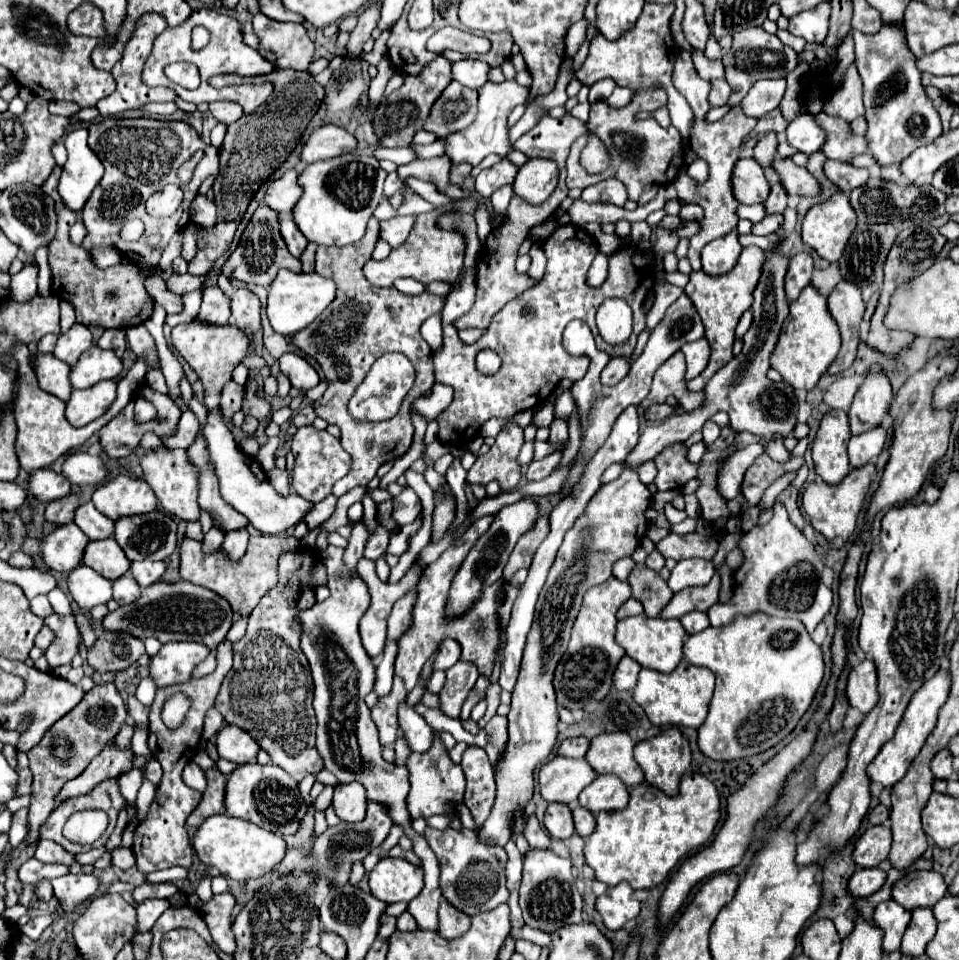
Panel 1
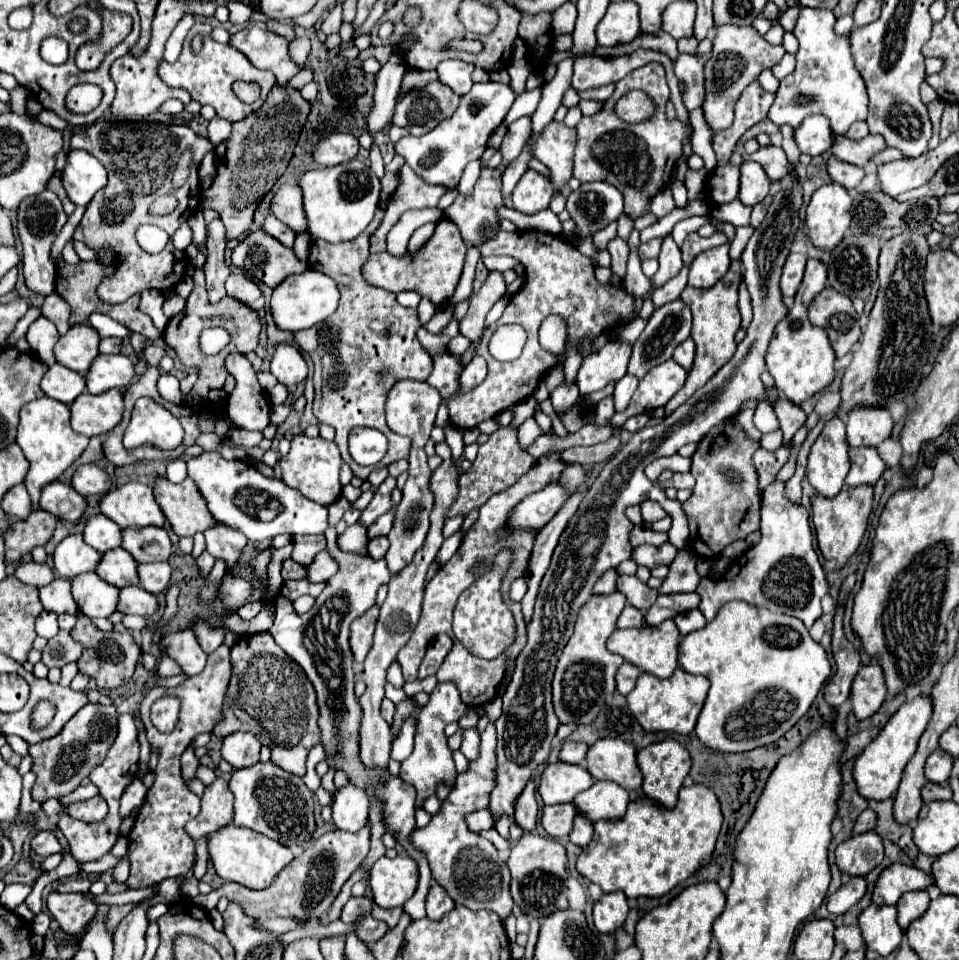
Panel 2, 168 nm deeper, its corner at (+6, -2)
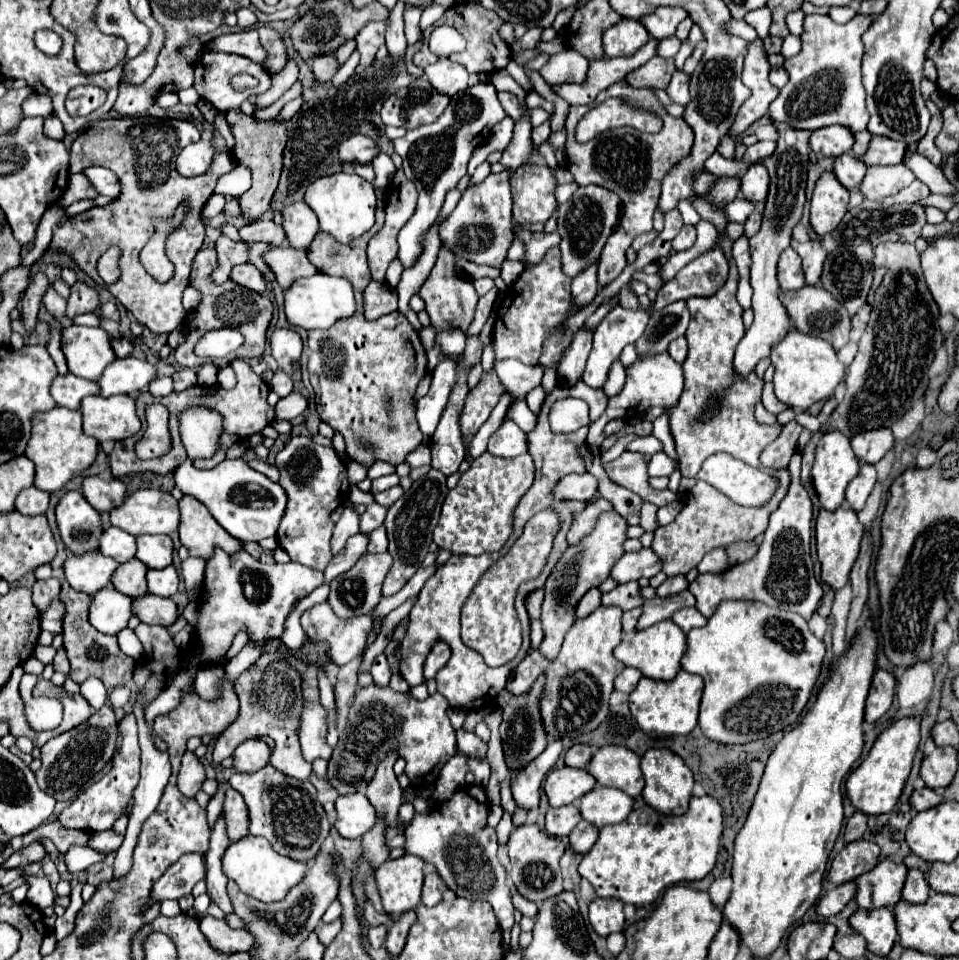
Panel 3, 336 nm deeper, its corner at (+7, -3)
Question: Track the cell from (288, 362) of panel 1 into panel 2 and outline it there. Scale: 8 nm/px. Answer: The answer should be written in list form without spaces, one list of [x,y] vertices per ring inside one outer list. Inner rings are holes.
[[[279,343],[271,357],[271,373],[285,387],[295,387],[307,377],[307,363],[295,345]]]

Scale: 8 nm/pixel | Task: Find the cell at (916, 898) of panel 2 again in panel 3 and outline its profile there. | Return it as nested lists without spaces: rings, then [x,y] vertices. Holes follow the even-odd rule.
[[[908,870],[908,878],[902,890],[902,900],[910,902],[910,904],[920,904],[926,902],[930,896],[930,886],[924,880],[920,870]]]

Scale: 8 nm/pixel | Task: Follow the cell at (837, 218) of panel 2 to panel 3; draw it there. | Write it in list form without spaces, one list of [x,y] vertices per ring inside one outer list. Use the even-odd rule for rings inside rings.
[[[824,172],[816,182],[810,200],[810,224],[818,236],[826,236],[838,228],[848,212],[848,190],[832,172]]]

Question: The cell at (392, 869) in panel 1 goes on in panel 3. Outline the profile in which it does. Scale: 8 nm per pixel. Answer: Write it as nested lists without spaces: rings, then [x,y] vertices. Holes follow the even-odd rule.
[[[402,856],[384,862],[376,874],[378,892],[386,914],[398,916],[416,908],[424,882],[424,860],[418,856]]]

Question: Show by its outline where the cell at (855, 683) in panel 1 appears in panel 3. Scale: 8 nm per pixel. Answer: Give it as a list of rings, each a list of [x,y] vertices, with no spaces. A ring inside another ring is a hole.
[[[878,668],[872,676],[872,684],[870,684],[870,692],[866,698],[866,708],[864,708],[864,720],[866,722],[876,722],[880,716],[886,714],[886,710],[892,704],[894,698],[894,686],[896,680],[890,672]]]

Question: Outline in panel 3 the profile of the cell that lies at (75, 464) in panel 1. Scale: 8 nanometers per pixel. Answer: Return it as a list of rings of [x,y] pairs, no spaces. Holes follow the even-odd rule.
[[[86,476],[82,482],[82,494],[94,510],[110,512],[124,500],[126,486],[118,478],[104,480],[100,476]]]

